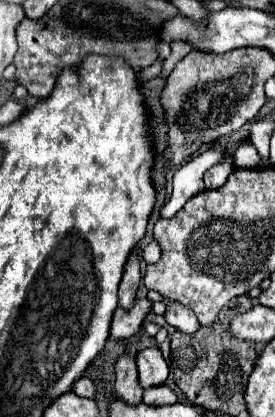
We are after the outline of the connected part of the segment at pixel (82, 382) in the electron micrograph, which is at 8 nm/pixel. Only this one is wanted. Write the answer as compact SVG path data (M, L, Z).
M80 378L76 384L74 384L74 392L80 396L80 398L94 398L96 390L94 390L94 384L90 378Z

